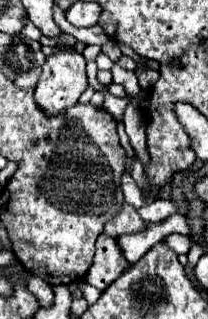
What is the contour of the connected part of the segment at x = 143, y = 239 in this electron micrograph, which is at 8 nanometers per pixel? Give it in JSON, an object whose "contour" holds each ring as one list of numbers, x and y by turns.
{"contour":[[173,214,163,222,149,224,149,230,143,230,141,234,125,234,123,238,117,238,125,258,129,264,137,262,149,248,153,248,161,238,179,232,179,234,189,234,189,226,185,222,183,214]]}

